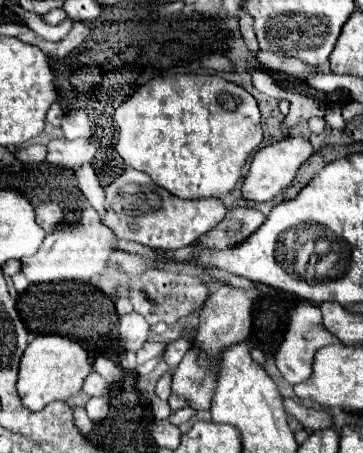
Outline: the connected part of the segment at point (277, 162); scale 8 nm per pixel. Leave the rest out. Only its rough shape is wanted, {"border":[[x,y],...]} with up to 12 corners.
{"border":[[291,136],[255,152],[241,194],[273,200],[313,154]]}

